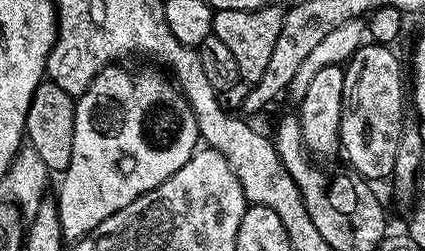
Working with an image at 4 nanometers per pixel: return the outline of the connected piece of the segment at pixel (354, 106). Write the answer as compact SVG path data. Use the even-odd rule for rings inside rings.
M363 43L349 56L344 66L342 111L341 111L341 138L340 152L345 152L349 160L348 168L352 172L364 177L370 183L378 183L392 178L395 167L395 155L399 155L399 139L401 130L406 128L405 103L407 107L407 73L401 70L401 61L393 54L394 50L387 45Z

